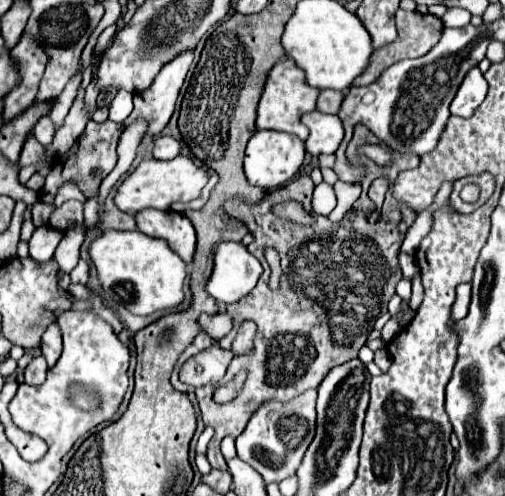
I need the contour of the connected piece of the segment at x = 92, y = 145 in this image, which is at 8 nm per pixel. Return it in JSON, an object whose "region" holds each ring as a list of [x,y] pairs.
{"region":[[[106,119],[104,123],[96,123],[96,121],[88,121],[84,133],[78,137],[78,141],[72,145],[72,149],[66,153],[66,161],[62,167],[52,167],[50,173],[46,175],[46,183],[40,191],[40,201],[44,203],[54,203],[54,197],[56,197],[56,191],[58,187],[68,181],[68,179],[76,179],[76,183],[80,185],[82,193],[86,197],[92,197],[96,191],[98,191],[98,185],[100,185],[100,177],[94,173],[94,169],[102,169],[102,175],[108,175],[116,161],[118,161],[118,155],[116,155],[116,145],[118,145],[118,139],[122,135],[122,129],[124,125],[122,123],[114,123],[110,119]]]}

